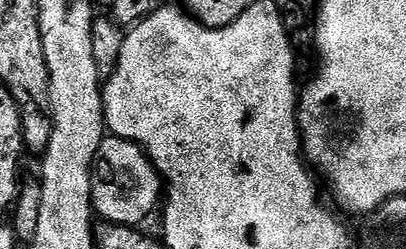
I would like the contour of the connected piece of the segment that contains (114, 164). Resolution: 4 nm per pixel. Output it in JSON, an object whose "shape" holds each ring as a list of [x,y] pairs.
{"shape":[[[107,137],[103,140],[93,172],[93,205],[98,212],[109,211],[110,224],[141,225],[137,223],[152,213],[156,203],[158,206],[162,191],[158,172],[142,148],[127,139]]]}

